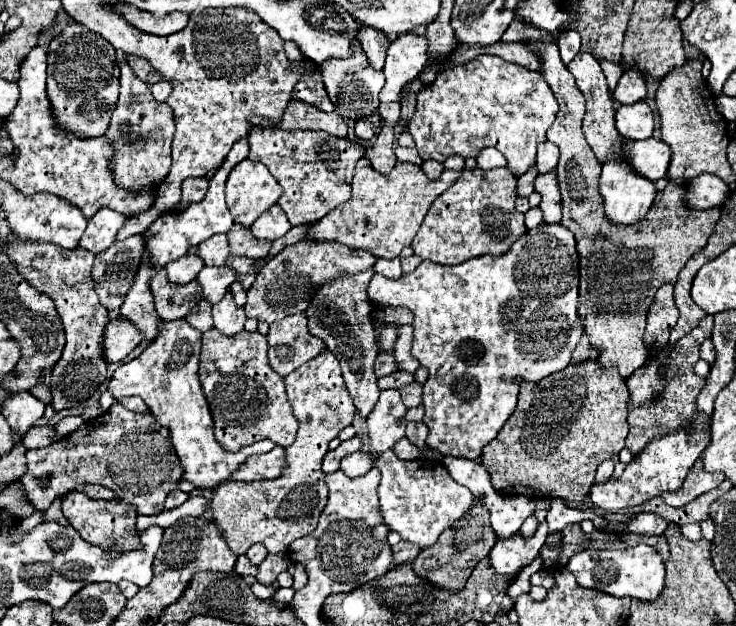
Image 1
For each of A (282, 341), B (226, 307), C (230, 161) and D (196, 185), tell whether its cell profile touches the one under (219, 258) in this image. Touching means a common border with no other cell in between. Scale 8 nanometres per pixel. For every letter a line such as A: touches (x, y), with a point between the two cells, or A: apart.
A: apart
B: apart
C: touches (211, 236)
D: apart

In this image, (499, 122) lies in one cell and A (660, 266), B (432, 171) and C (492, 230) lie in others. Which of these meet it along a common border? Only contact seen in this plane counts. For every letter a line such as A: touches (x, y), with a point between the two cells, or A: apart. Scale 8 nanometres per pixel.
A: touches (549, 87)
B: touches (434, 160)
C: touches (510, 171)

